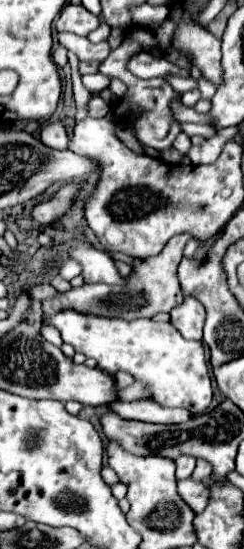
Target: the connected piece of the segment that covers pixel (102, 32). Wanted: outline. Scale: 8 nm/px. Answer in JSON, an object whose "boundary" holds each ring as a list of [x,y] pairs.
{"boundary":[[[102,21],[100,26],[96,30],[89,33],[87,38],[92,43],[98,43],[98,42],[107,40],[107,38],[109,37],[110,31],[111,31],[111,28],[109,27],[109,25],[107,25],[105,22]]]}

